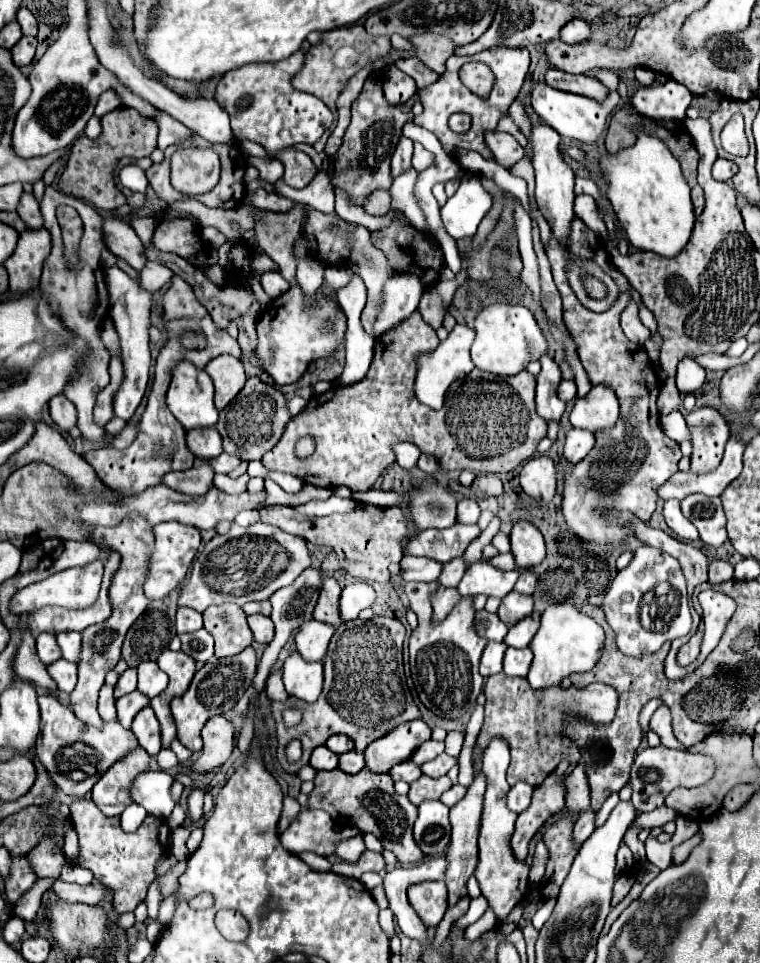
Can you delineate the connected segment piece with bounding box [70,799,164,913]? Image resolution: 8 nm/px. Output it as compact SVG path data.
M78 799L70 805L70 821L80 839L80 865L90 869L104 887L114 891L114 909L118 913L134 911L146 897L148 885L156 877L156 861L164 853L158 831L162 821L148 815L134 833L126 833L120 829L118 817L104 817L90 799Z

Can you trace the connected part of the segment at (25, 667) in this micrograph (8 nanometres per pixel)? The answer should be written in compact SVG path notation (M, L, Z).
M28 629L22 631L22 641L18 645L18 651L14 655L12 665L14 665L14 673L20 679L28 679L30 683L34 683L38 687L44 687L44 689L50 689L50 691L56 689L56 683L48 675L46 665L38 659L36 643L34 643L34 637L30 635Z

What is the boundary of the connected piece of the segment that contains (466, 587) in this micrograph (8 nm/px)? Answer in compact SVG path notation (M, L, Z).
M488 561L474 563L462 581L458 583L460 595L486 595L486 597L506 597L514 589L514 583L518 579L518 571L502 571Z

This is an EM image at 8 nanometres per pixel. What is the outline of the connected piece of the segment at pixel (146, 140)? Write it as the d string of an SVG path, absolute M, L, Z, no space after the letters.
M120 107L106 113L102 117L102 133L98 139L88 139L86 135L82 135L70 147L68 165L60 177L60 189L78 199L84 199L96 209L116 211L120 205L126 203L126 197L114 185L110 157L118 157L116 161L120 161L122 157L148 157L156 149L156 135L158 127L154 127L154 121L142 117L136 109Z

